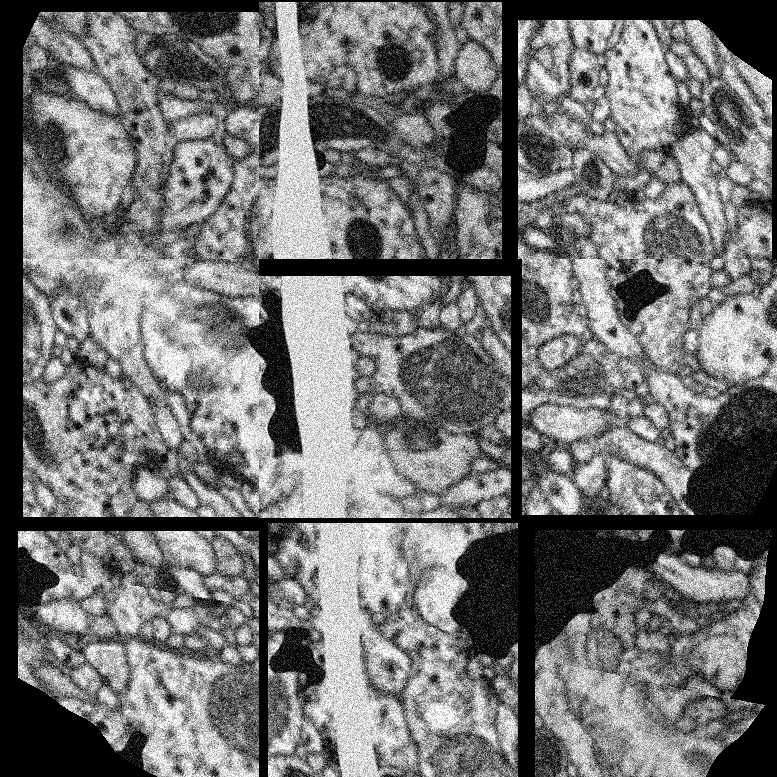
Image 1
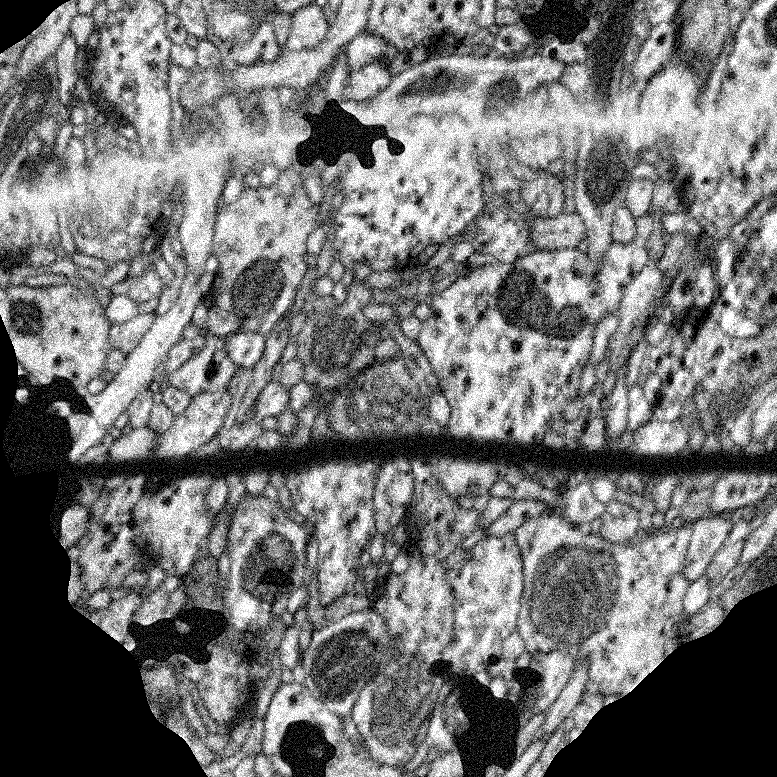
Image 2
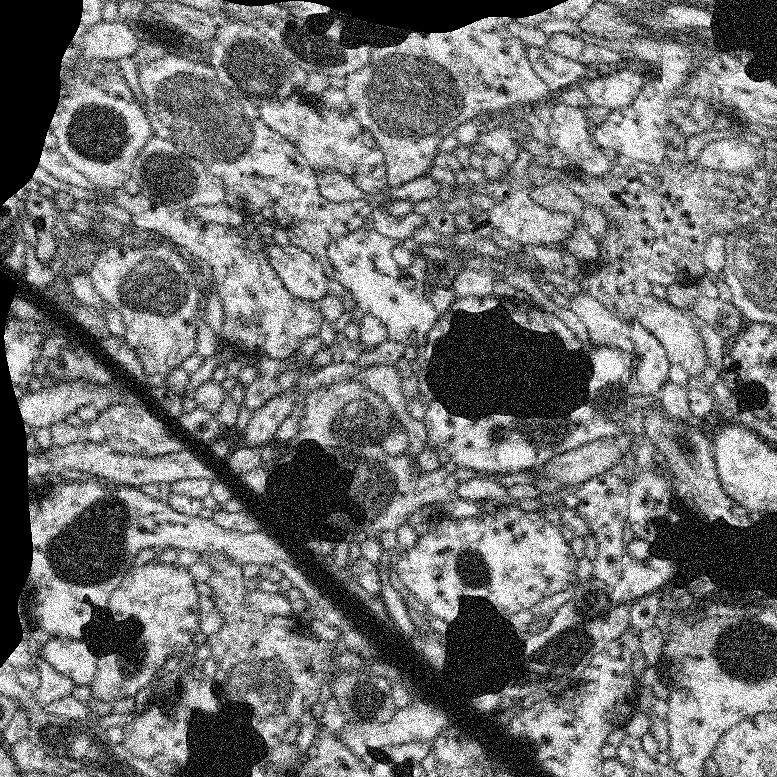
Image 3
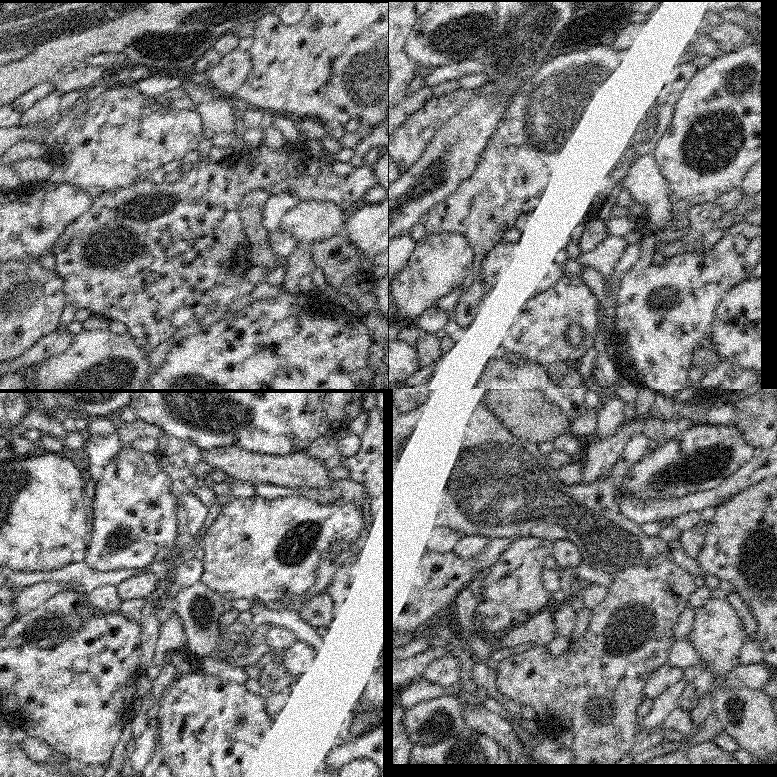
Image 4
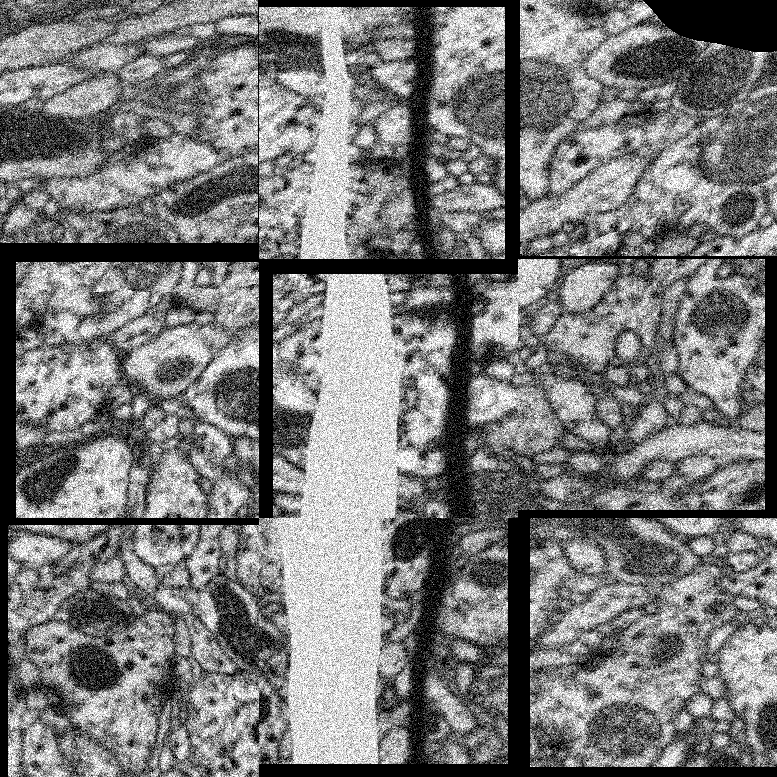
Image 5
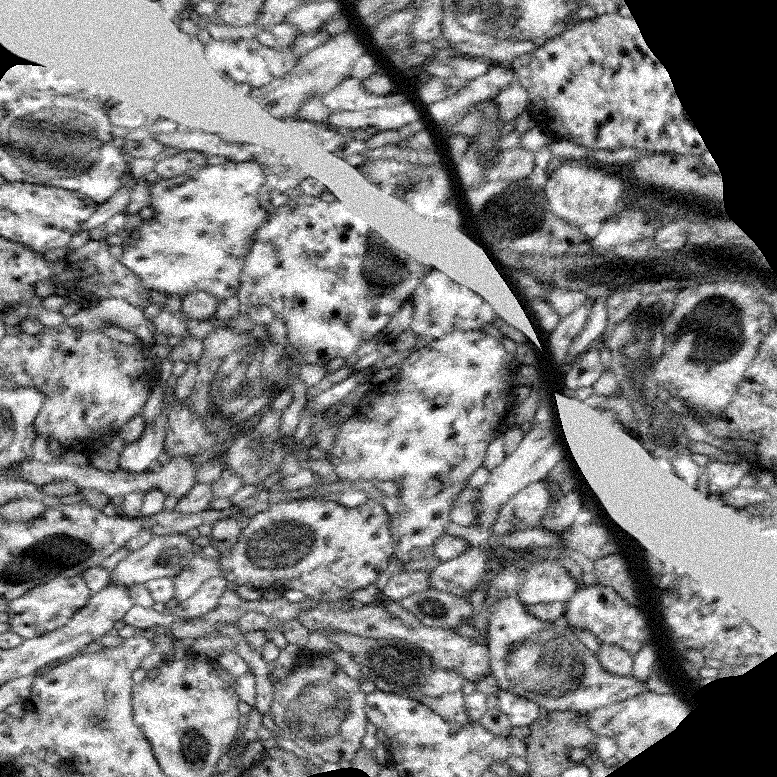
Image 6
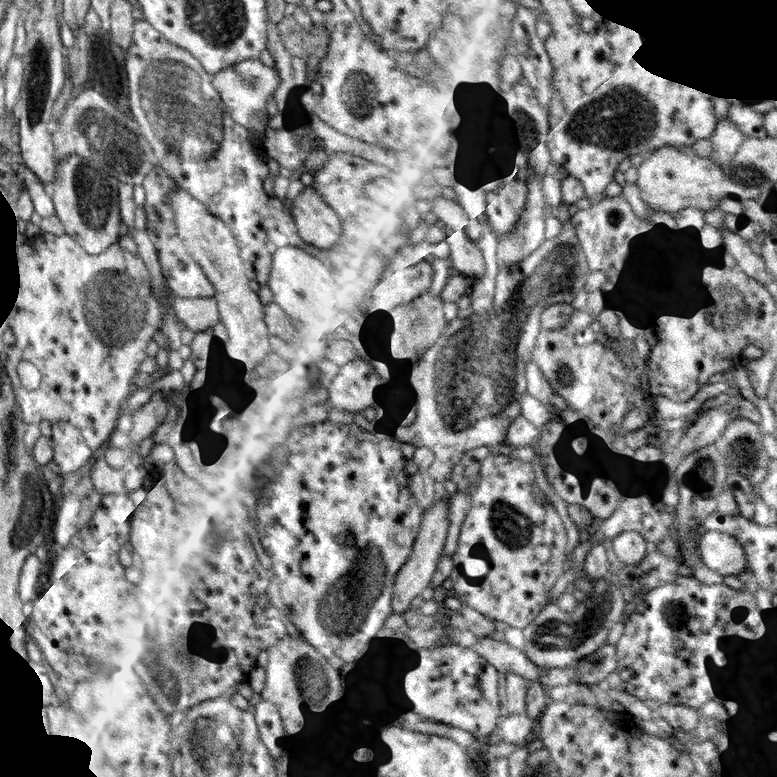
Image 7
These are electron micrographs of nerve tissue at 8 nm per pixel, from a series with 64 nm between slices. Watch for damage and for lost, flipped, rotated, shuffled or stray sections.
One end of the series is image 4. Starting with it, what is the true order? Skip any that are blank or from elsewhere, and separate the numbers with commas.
4, 7, 5, 1, 3, 2, 6

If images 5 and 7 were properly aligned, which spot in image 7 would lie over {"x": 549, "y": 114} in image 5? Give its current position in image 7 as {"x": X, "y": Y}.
{"x": 137, "y": 286}

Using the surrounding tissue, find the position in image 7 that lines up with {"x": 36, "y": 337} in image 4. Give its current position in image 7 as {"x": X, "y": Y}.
{"x": 258, "y": 742}

